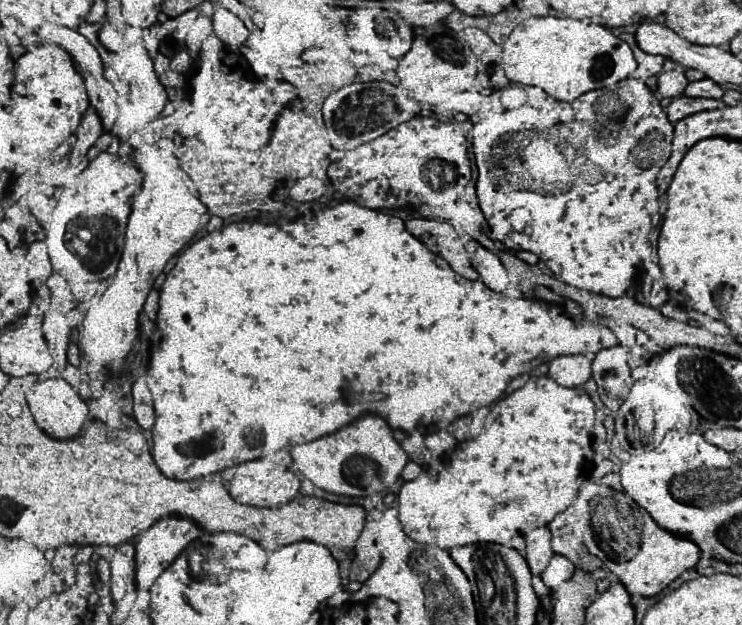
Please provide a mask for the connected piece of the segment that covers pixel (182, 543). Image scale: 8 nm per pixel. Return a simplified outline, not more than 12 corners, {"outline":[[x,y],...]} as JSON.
{"outline":[[166,517],[134,541],[134,579],[150,589],[202,531]]}

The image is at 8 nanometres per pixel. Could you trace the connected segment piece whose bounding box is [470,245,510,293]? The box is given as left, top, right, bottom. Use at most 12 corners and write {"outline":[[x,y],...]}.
{"outline":[[472,245],[470,261],[480,279],[496,293],[510,285],[494,253]]}

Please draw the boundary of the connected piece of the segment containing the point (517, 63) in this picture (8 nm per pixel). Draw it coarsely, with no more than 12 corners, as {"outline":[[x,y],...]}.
{"outline":[[532,17],[502,69],[558,101],[634,77],[608,27]]}

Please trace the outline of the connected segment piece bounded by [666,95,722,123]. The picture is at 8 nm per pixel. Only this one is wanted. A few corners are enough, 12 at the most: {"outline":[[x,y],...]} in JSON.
{"outline":[[678,95],[666,107],[672,123],[706,109],[722,107],[716,99]]}

